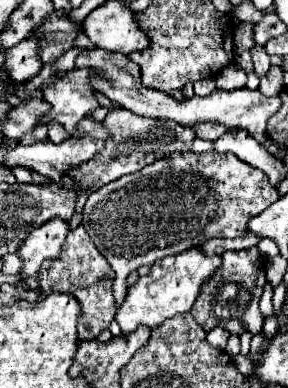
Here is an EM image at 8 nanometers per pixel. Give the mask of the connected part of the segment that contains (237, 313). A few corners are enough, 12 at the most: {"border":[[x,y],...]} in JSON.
{"border":[[256,246],[226,252],[192,316],[206,332],[260,334]]}

